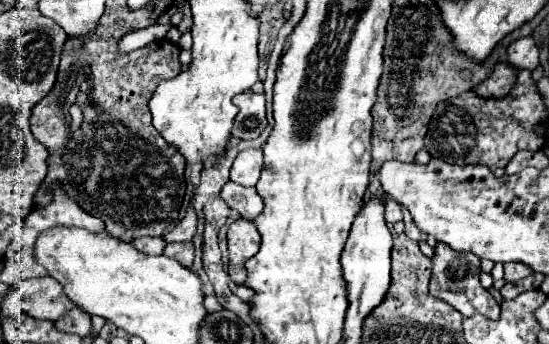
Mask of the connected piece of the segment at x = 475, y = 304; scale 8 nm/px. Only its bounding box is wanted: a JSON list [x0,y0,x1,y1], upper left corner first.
[430,242,500,320]

